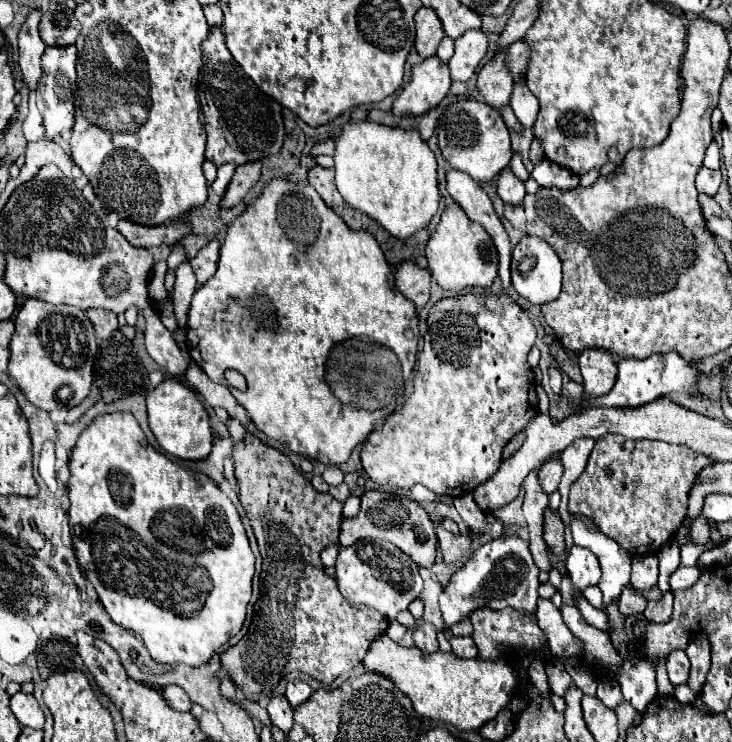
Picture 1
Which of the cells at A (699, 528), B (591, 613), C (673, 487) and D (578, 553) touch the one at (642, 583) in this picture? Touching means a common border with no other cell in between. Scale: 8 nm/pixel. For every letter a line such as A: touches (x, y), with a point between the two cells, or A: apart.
A: apart
B: apart
C: touches (644, 554)
D: apart

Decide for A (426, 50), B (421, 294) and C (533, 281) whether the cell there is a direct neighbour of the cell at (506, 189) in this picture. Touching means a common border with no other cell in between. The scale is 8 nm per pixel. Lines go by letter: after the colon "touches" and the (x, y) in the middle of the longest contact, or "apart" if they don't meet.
A: apart
B: apart
C: apart

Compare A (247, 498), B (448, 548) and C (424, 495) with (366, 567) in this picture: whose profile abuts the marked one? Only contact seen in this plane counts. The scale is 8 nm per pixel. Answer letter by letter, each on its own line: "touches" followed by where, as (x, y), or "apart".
A: touches (359, 604)
B: apart
C: apart

